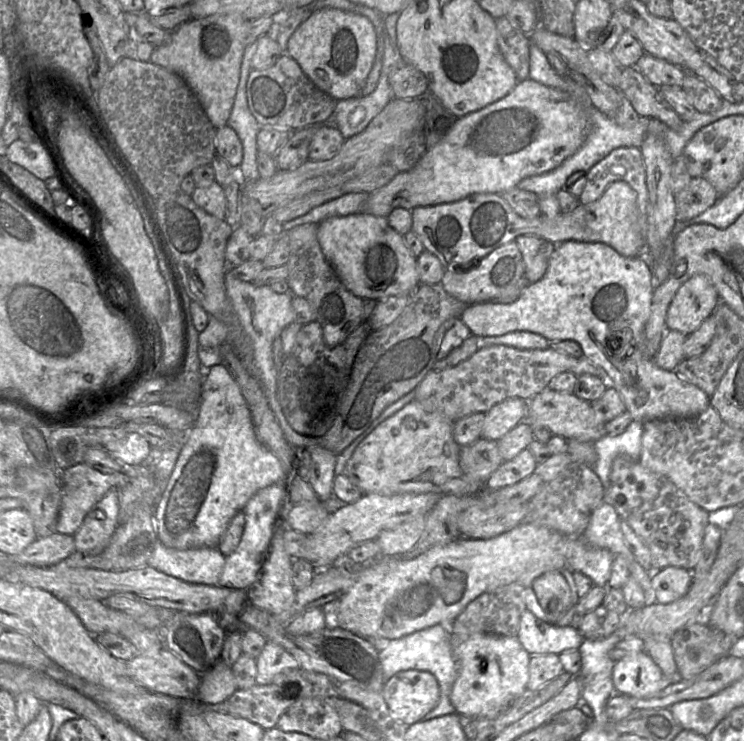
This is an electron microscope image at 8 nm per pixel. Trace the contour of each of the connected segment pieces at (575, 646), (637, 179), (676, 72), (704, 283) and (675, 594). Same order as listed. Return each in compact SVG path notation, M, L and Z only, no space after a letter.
M528 609L522 614L517 638L530 655L560 655L566 650L578 650L584 641L575 625L548 624Z
M619 147L614 149L587 171L586 177L586 186L579 197L581 204L589 204L600 199L607 188L614 182L625 181L632 187L637 194L638 223L641 228L641 234L647 244L649 195L646 184L646 168L641 149L639 147Z
M645 53L636 64L637 69L653 85L677 85L682 87L686 70L663 59Z
M694 275L675 293L667 311L667 330L689 335L710 317L720 304L719 295L710 281L703 275Z
M669 566L653 571L651 582L657 603L670 604L689 591L692 572L681 567Z

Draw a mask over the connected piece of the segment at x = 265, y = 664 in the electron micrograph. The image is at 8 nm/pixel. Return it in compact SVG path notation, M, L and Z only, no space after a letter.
M267 641L256 659L258 685L271 684L284 670L301 669L297 660L280 645Z

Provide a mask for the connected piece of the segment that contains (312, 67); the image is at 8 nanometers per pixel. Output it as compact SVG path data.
M322 8L298 26L288 40L286 53L319 89L337 101L360 96L373 66L376 49L376 32L367 17L340 9Z

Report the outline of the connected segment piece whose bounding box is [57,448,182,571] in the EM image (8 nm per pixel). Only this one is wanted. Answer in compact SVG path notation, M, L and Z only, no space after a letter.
M151 448L148 457L138 467L123 467L129 482L119 489L119 514L117 526L103 549L88 552L74 550L58 562L70 568L93 568L106 571L123 571L148 565L148 560L157 541L154 522L156 507L168 485L182 448Z

